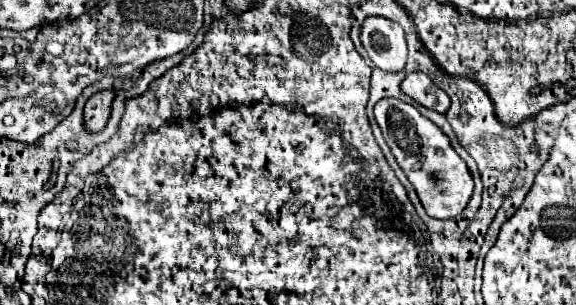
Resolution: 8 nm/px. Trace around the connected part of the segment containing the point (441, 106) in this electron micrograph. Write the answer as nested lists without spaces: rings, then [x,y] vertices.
[[[422,72],[408,74],[402,82],[402,92],[408,94],[420,106],[436,110],[440,114],[446,114],[450,108],[450,96]]]

